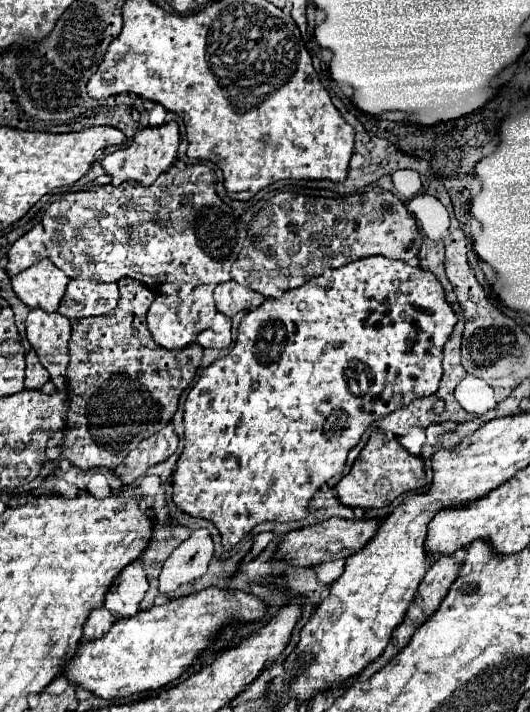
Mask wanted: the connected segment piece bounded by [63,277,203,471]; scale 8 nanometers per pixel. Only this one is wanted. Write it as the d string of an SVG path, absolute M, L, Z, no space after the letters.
M119 279L119 303L107 315L71 321L67 393L69 411L63 441L63 457L87 471L95 467L115 469L143 439L159 433L173 417L181 393L193 383L201 365L203 347L163 351L147 331L145 313L155 293L135 281Z

